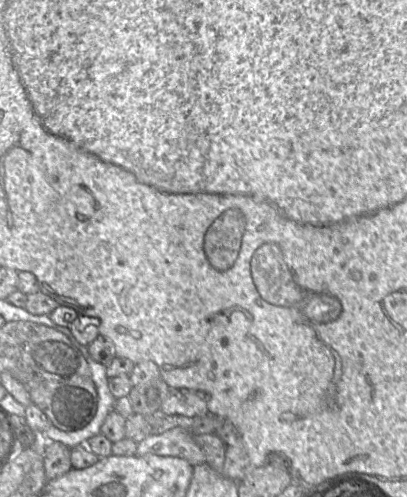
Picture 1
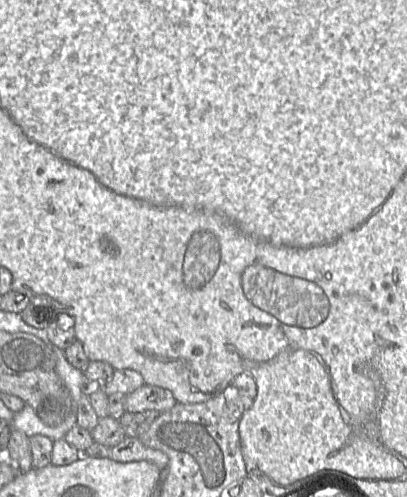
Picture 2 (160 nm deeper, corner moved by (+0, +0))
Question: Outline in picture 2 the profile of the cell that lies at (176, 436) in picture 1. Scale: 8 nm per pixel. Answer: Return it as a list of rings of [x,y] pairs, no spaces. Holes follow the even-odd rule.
[[[126,437],[110,449],[108,458],[117,462],[149,461],[162,470],[165,470],[168,463],[168,458],[162,451],[145,446],[138,437]]]

